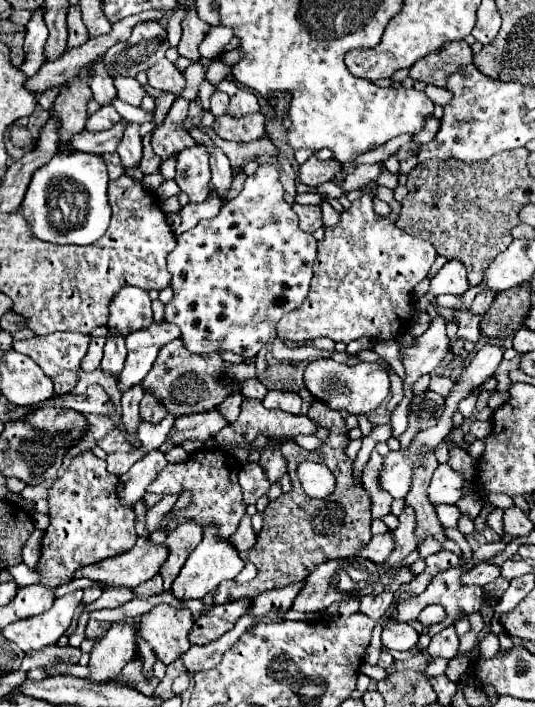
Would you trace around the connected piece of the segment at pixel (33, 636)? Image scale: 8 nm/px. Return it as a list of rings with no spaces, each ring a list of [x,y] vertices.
[[[74,590],[64,594],[54,602],[54,606],[38,616],[18,620],[2,628],[6,640],[18,644],[24,652],[40,650],[48,644],[56,644],[58,638],[70,628],[72,618],[82,604],[84,590]]]

